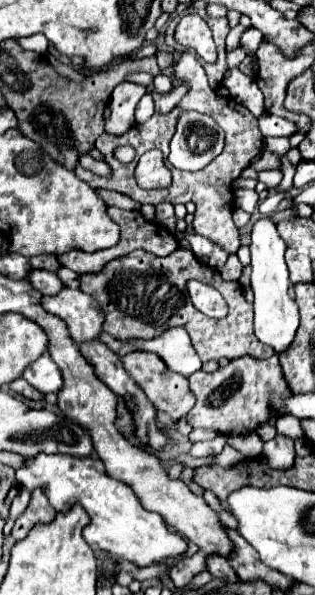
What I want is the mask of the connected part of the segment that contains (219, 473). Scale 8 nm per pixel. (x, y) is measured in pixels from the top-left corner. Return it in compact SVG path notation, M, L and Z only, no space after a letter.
M264 456L244 458L234 466L206 466L194 472L194 482L204 490L216 494L220 504L228 510L226 498L234 490L242 486L256 486L256 488L270 488L276 486L276 470L266 464Z

